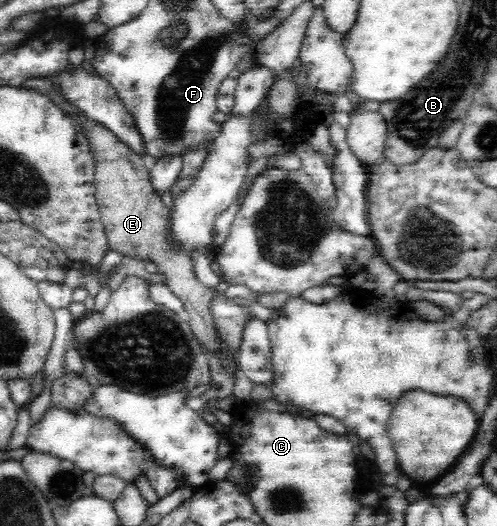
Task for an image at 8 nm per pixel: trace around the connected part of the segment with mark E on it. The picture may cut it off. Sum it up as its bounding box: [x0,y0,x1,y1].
[72,109,235,376]

